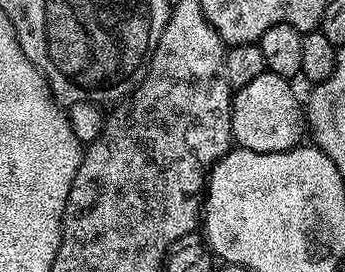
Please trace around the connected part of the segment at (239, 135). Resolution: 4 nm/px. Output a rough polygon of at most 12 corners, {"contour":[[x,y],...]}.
{"contour":[[265,72],[238,89],[238,148],[300,144],[305,113],[288,78]]}

